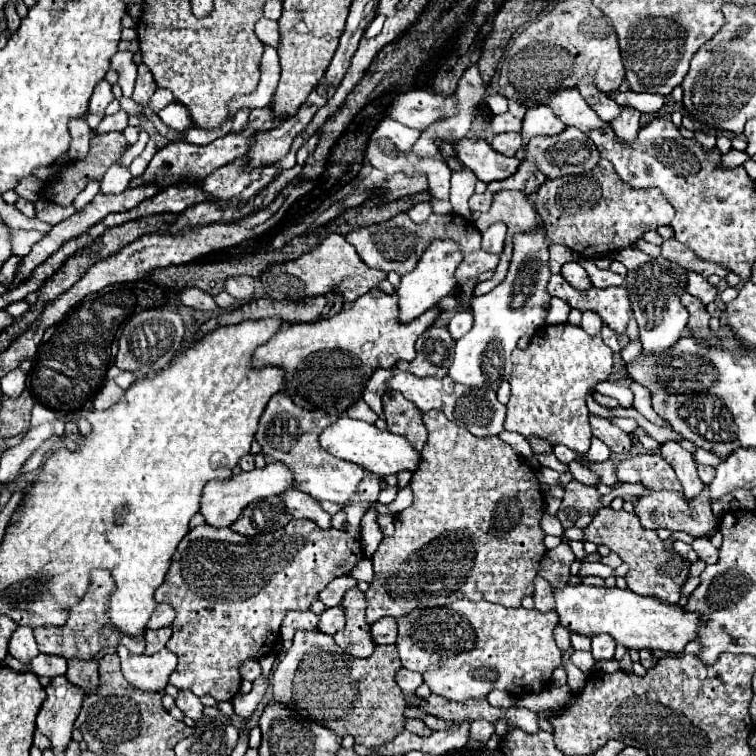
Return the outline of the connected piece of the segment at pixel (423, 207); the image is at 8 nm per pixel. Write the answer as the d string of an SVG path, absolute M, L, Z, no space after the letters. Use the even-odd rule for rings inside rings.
M416 203L412 205L412 209L408 211L408 215L414 219L414 221L426 221L428 215L430 215L430 205L428 203Z

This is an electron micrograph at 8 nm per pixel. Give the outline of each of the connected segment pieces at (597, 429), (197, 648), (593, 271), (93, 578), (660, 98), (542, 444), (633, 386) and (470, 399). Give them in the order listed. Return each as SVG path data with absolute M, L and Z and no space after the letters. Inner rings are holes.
M590 413L590 427L592 427L592 435L598 437L600 441L604 441L610 447L612 455L626 455L630 451L630 447L632 447L630 435L624 433L614 423L610 423L610 419L596 417Z
M366 475L356 489L356 495L346 503L346 527L340 529L320 529L314 521L292 519L286 527L274 533L262 533L254 537L244 537L234 533L230 527L216 529L210 525L194 527L186 539L178 545L164 583L156 591L158 603L170 603L176 609L176 619L172 623L172 639L168 649L176 653L178 665L170 673L170 683L178 689L188 689L194 695L212 695L216 701L230 701L240 691L240 665L246 659L260 659L270 655L280 637L280 623L290 609L310 609L310 603L318 599L318 593L326 583L340 575L348 575L358 561L364 559L362 551L362 515L378 499L380 493L378 475Z
M580 259L580 265L586 269L586 273L590 275L590 279L592 279L592 285L594 287L624 287L626 285L626 279L622 277L622 275L618 275L618 273L612 273L612 271L602 271L602 269L598 269L596 265L594 265L594 261L592 259Z
M94 569L90 571L90 587L86 595L68 609L68 621L62 627L36 627L34 639L38 643L40 653L46 655L58 655L64 659L94 659L102 649L126 645L132 653L144 653L146 639L142 637L130 637L122 631L118 631L108 617L108 603L110 595L114 591L114 579L108 569Z
M612 93L614 101L618 103L632 103L634 109L642 111L642 113L656 113L666 105L666 97L664 95L652 95L652 93Z
M536 435L528 437L528 443L530 443L534 455L548 455L554 449L554 445L548 439L542 439L542 437L536 437Z
M630 381L630 391L634 393L634 409L636 409L640 415L644 415L648 421L652 421L652 423L656 423L656 425L666 425L666 421L660 419L660 417L654 413L654 409L652 409L648 389L644 389L642 385Z
M394 371L396 375L388 381L388 389L400 391L408 401L412 401L418 409L428 413L430 409L442 411L450 421L466 427L476 437L498 435L504 429L506 405L496 399L496 389L492 387L466 387L452 381L448 375L444 379L438 377L416 377L406 371Z

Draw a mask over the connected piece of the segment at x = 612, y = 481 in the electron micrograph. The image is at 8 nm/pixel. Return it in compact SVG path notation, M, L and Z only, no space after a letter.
M608 459L608 461L602 461L602 463L590 463L590 467L592 467L594 473L600 475L600 483L614 487L618 483L616 463L618 463L618 459Z

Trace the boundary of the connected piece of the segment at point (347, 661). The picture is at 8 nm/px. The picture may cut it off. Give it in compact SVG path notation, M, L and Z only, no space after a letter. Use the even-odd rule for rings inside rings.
M312 629L312 631L296 631L294 643L288 649L286 657L280 661L276 671L272 673L272 701L286 703L292 709L308 709L308 717L316 723L322 723L336 731L340 737L352 735L356 743L376 749L388 741L392 741L398 733L404 731L406 717L402 715L406 709L406 697L396 683L396 671L400 669L400 657L396 645L376 647L374 653L366 659L354 659L346 655L330 635Z

